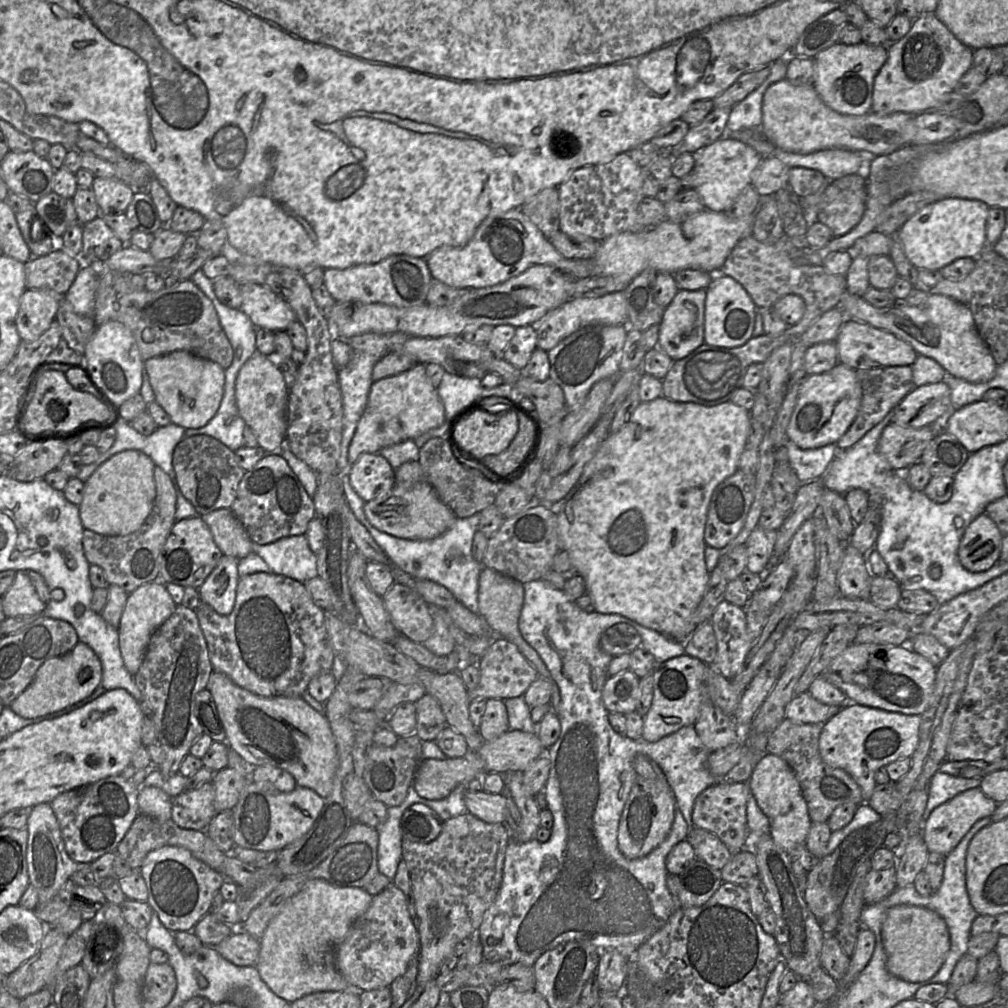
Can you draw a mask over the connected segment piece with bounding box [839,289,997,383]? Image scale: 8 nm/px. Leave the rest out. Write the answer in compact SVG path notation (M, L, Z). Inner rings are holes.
M847 289L843 292L839 307L846 314L846 320L857 320L895 335L908 343L918 353L939 363L949 374L970 383L983 383L991 380L996 374L997 364L977 330L971 310L963 303L944 295L928 295L919 306L909 306L898 302L892 306L878 308L868 303L863 297L851 294Z

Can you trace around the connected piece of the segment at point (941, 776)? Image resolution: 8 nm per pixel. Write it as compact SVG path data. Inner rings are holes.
M940 771L934 773L927 786L928 799L923 814L923 823L936 807L963 791L978 787L982 778L980 775L963 778Z

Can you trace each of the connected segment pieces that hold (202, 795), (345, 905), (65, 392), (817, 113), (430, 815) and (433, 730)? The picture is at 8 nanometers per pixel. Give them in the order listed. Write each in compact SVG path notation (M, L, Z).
M212 782L183 791L172 800L171 819L181 828L205 831L217 814L214 798Z
M320 878L308 881L287 900L279 913L269 922L259 939L260 952L255 967L262 980L277 996L289 1003L319 991L356 990L338 970L335 950L355 921L366 912L372 899L373 896L368 894L364 888L336 886Z
M47 370L40 375L34 395L23 418L25 429L34 434L52 431L67 431L84 420L103 421L111 417L106 405L93 394L74 389L62 371Z
M782 79L765 91L760 131L775 148L796 154L828 149L866 151L873 156L888 155L903 147L903 128L915 114L893 112L879 115L844 115L827 106L812 85L793 85Z
M415 803L407 808L400 820L402 838L427 844L440 834L444 821L431 808Z
M425 693L416 707L416 735L422 741L435 741L440 732L446 727L446 718L438 701Z

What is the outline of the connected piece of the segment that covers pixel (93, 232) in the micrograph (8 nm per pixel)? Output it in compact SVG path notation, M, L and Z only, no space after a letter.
M100 215L82 226L82 251L79 257L84 264L103 264L124 245Z

